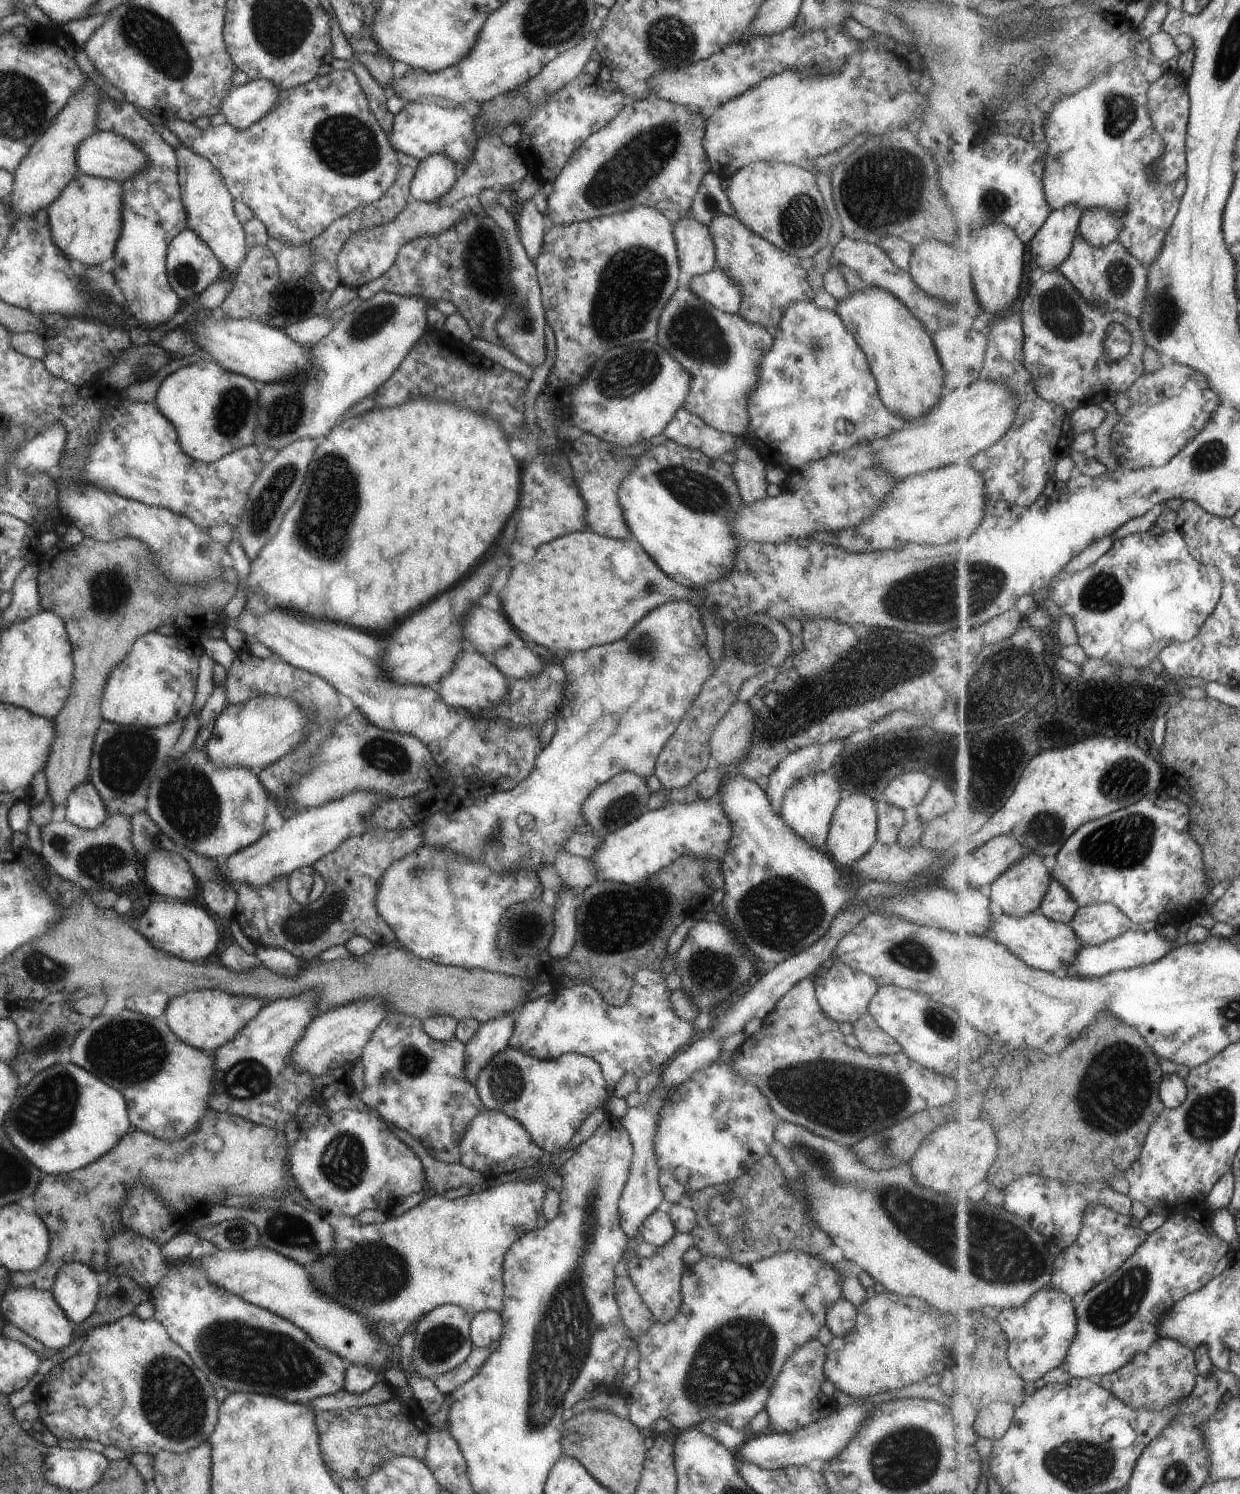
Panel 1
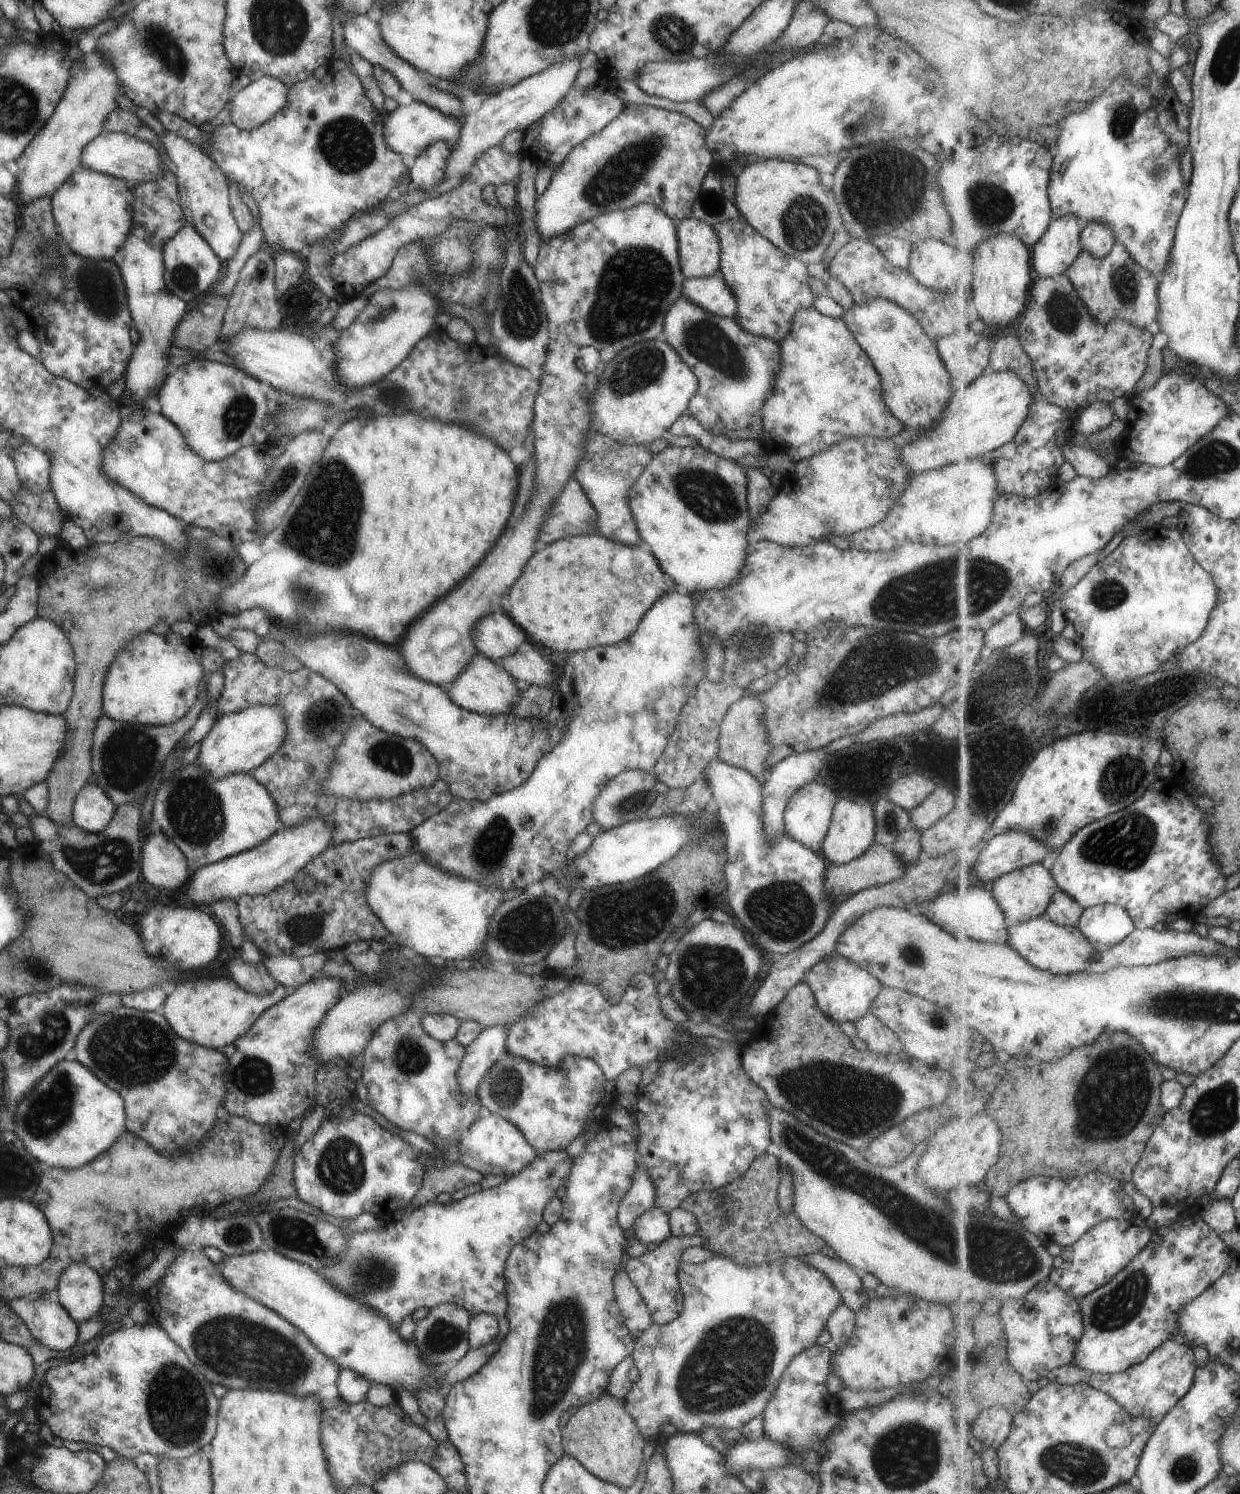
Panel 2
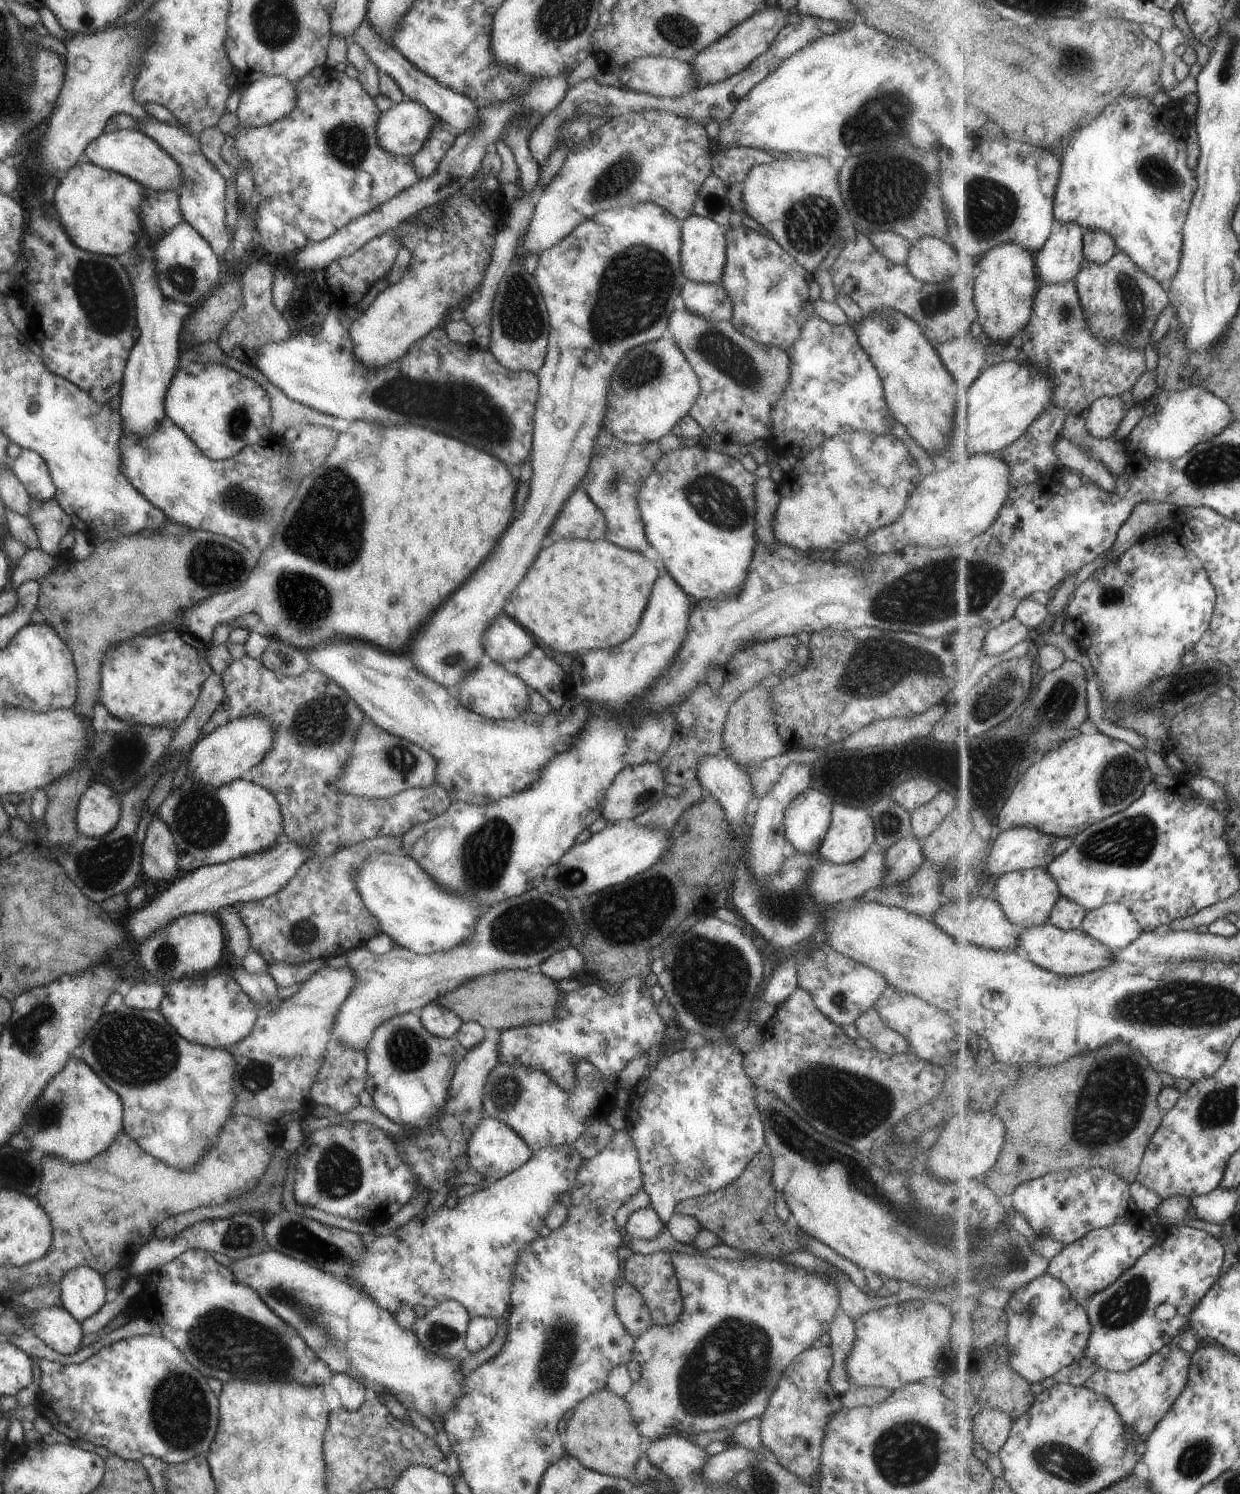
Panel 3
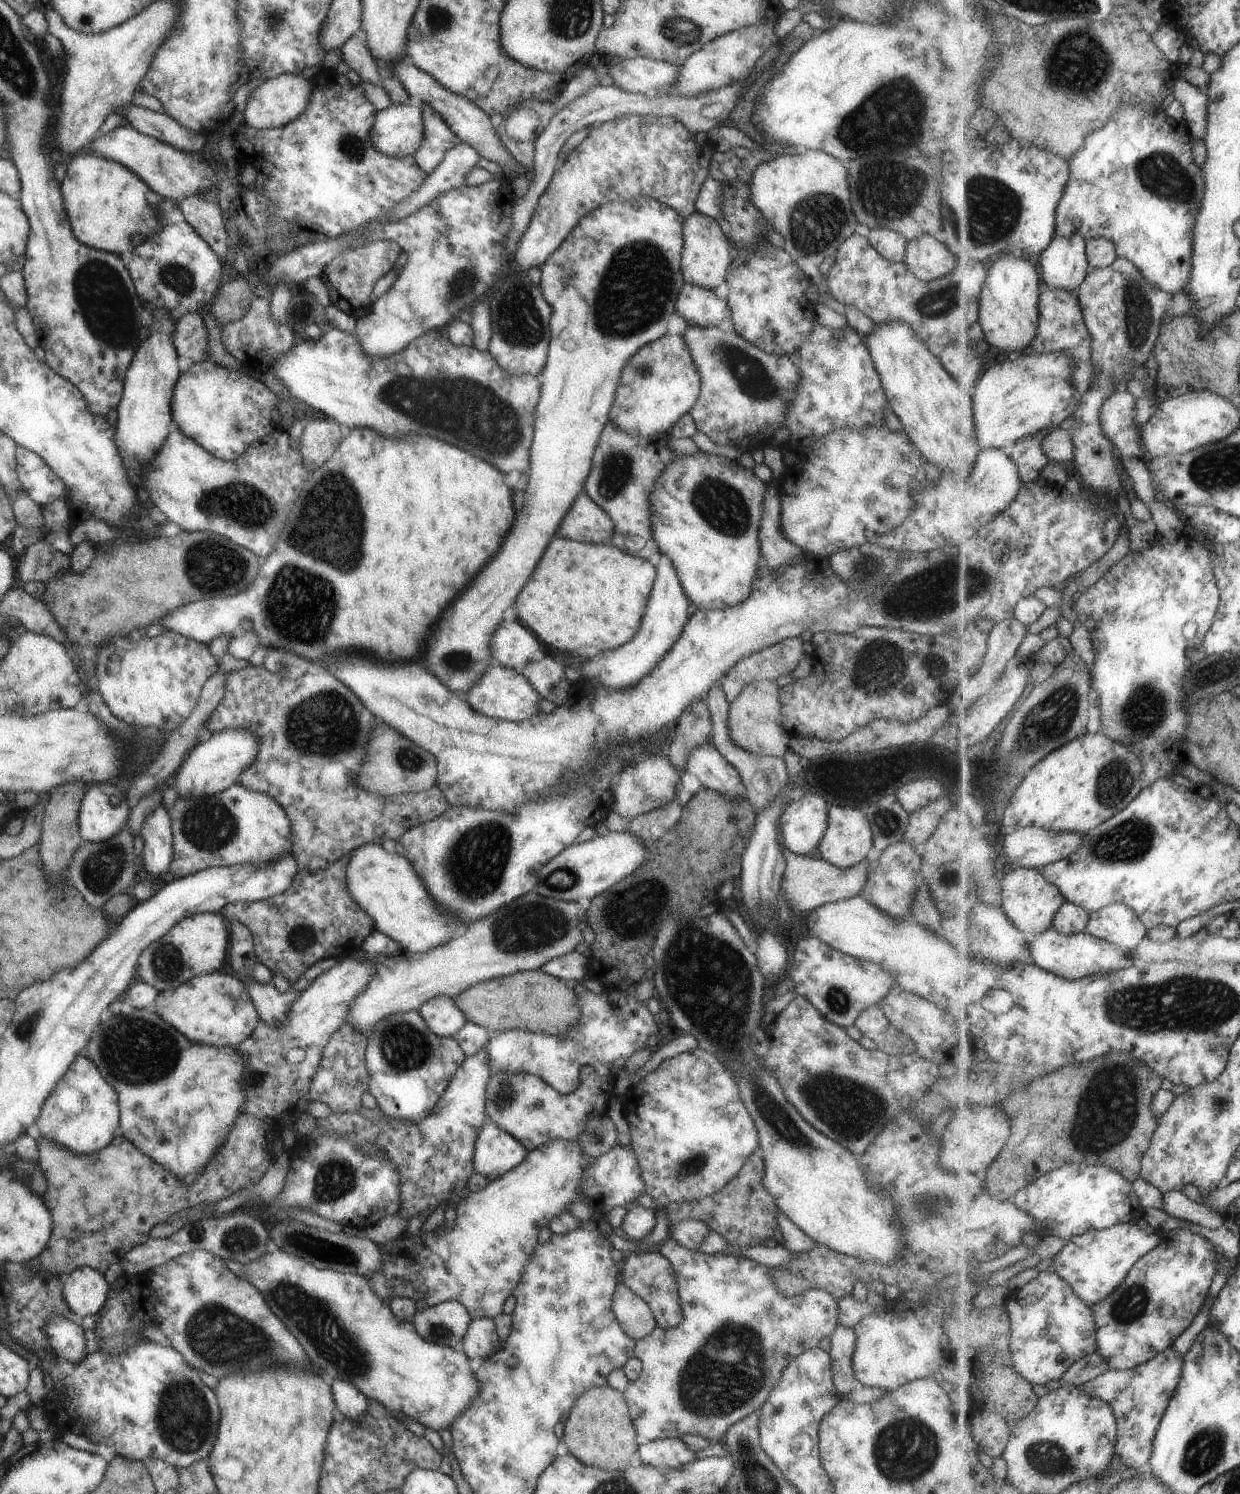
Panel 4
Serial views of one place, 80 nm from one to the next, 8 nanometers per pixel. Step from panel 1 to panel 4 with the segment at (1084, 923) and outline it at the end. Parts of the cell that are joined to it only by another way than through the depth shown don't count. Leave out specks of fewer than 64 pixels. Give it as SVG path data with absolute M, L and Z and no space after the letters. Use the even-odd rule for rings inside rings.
M1121 903L1090 913L1086 932L1128 951L1137 948L1148 936L1147 925L1143 924L1138 913Z

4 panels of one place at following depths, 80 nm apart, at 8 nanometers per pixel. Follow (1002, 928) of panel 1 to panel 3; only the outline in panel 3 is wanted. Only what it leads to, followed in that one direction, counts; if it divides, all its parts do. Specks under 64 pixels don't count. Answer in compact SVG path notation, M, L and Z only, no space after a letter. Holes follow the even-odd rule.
M1048 922L1029 926L1019 933L1019 947L1027 952L1028 958L1040 968L1058 976L1085 975L1113 965L1111 948L1107 948L1103 942L1095 940L1093 936L1089 936L1081 929L1062 930Z

